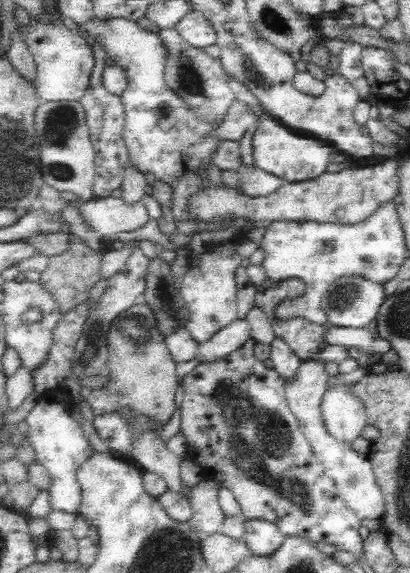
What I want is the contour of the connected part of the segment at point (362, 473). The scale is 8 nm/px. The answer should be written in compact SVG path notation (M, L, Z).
M321 359L301 361L296 380L284 384L290 410L296 415L301 431L311 445L314 456L323 467L324 475L332 479L336 485L337 495L346 507L353 511L361 522L380 519L384 514L384 499L367 454L355 451L351 443L336 439L324 423L320 406L328 388L328 378L330 375L325 371L324 362Z

